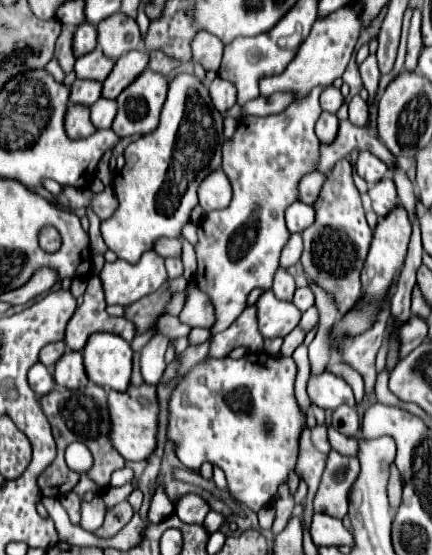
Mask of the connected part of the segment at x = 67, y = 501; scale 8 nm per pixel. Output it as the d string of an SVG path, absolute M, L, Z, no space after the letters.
M71 491L71 493L63 495L63 497L59 497L59 501L65 507L65 511L69 513L71 523L73 525L79 525L79 521L81 521L81 497Z

